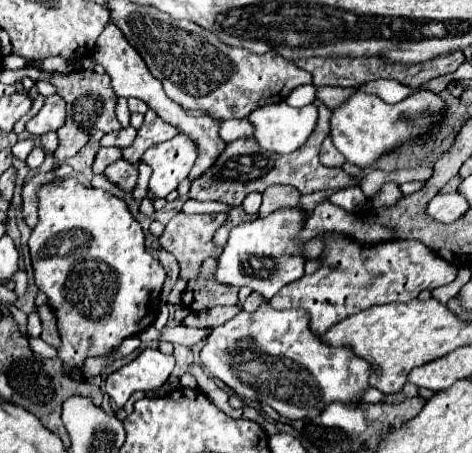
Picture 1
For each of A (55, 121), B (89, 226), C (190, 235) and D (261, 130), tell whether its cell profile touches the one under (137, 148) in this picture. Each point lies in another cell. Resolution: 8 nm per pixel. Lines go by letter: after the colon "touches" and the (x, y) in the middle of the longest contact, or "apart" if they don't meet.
A: apart
B: apart
C: apart
D: apart

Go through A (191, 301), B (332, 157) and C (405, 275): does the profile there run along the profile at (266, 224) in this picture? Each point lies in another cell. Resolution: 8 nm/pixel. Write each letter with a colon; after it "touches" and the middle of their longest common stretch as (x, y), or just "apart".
A: touches (223, 283)
B: apart
C: touches (286, 285)

